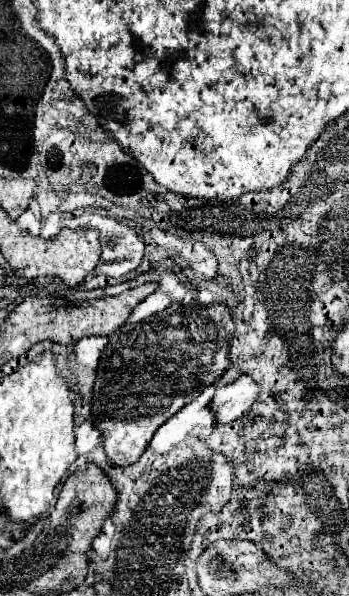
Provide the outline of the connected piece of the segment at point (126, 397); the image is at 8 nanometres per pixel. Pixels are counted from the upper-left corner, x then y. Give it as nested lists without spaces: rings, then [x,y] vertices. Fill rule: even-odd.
[[[190,290],[182,302],[170,304],[168,296],[152,294],[134,308],[124,328],[114,332],[106,344],[96,368],[92,418],[104,434],[104,452],[112,466],[134,464],[146,450],[154,432],[190,404],[206,386],[214,384],[230,364],[228,348],[234,336],[234,322],[228,306],[224,302],[204,306],[194,300],[194,294],[196,292]],[[184,328],[196,328],[194,338],[208,334],[200,350],[190,352],[188,340],[182,340],[190,330],[186,332]]]

